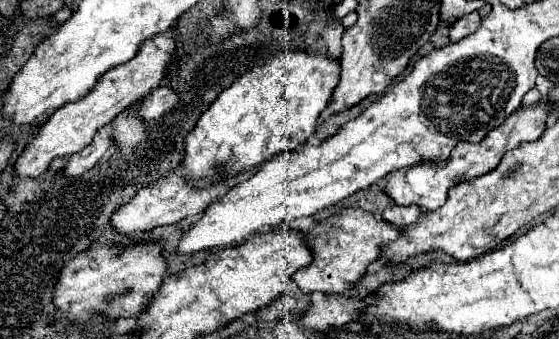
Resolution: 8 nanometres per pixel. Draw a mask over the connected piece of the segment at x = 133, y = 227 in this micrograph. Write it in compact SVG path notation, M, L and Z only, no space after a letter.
M169 173L161 183L155 183L151 187L143 187L141 191L137 191L137 195L121 205L113 215L111 215L111 227L117 233L145 233L151 231L155 227L163 227L163 225L173 225L179 223L183 219L195 217L199 215L209 203L217 201L221 195L225 195L227 191L227 183L215 183L207 189L195 189L191 187L185 179L181 179L175 173Z

